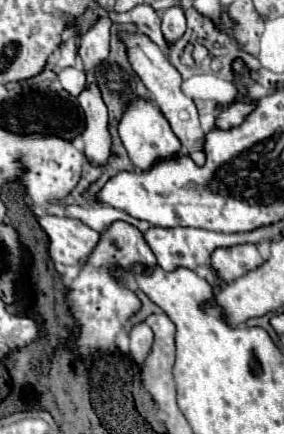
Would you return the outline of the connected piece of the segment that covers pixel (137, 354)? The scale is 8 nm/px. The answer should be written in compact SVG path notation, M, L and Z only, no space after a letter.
M146 322L142 324L136 324L130 332L130 358L140 366L144 368L144 362L150 354L150 348L152 348L152 342L154 342L154 334L150 330L150 326Z

